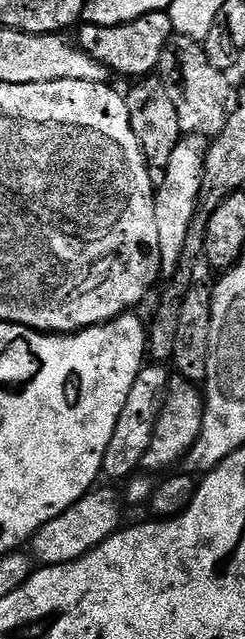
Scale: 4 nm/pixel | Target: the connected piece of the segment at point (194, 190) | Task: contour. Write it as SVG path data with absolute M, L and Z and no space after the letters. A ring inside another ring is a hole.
M197 135L187 136L179 141L176 151L172 151L168 167L165 169L165 177L158 183L155 190L157 247L161 259L159 272L168 279L174 276L183 255L188 225L191 223L198 202L203 177L203 159L207 148L207 142Z

